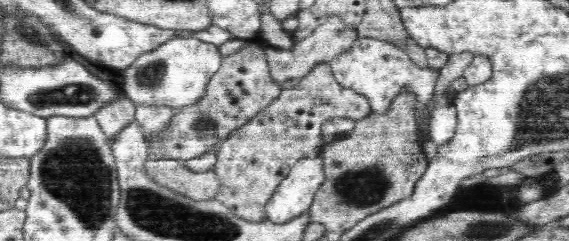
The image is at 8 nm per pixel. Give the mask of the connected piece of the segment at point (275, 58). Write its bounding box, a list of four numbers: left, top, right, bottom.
[253,16,358,84]

